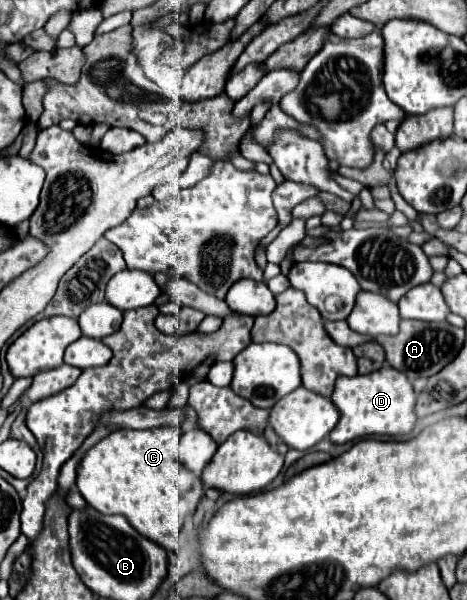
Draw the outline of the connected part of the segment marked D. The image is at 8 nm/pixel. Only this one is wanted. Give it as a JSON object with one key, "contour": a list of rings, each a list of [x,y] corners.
{"contour":[[[383,366],[367,376],[341,376],[335,382],[331,396],[339,410],[339,422],[331,430],[329,440],[333,444],[345,444],[365,436],[405,436],[413,430],[415,416],[415,392],[411,382],[399,370]]]}

